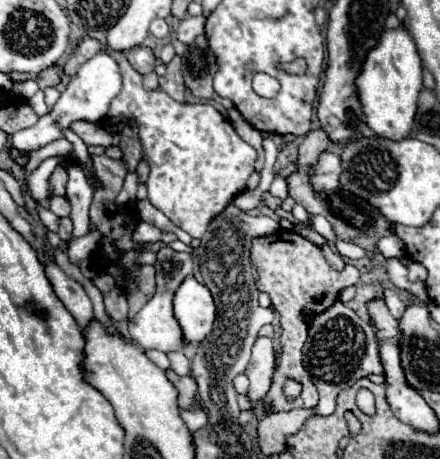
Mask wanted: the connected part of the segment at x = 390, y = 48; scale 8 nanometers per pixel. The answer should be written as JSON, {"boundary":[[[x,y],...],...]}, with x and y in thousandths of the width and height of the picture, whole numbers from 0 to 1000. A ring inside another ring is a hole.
{"boundary":[[[918,54],[868,68],[859,102],[832,115],[832,137],[823,137],[823,155],[809,181],[832,272],[864,298],[882,303],[927,298],[945,251],[950,203],[959,198],[959,129],[945,111],[936,76]]]}

